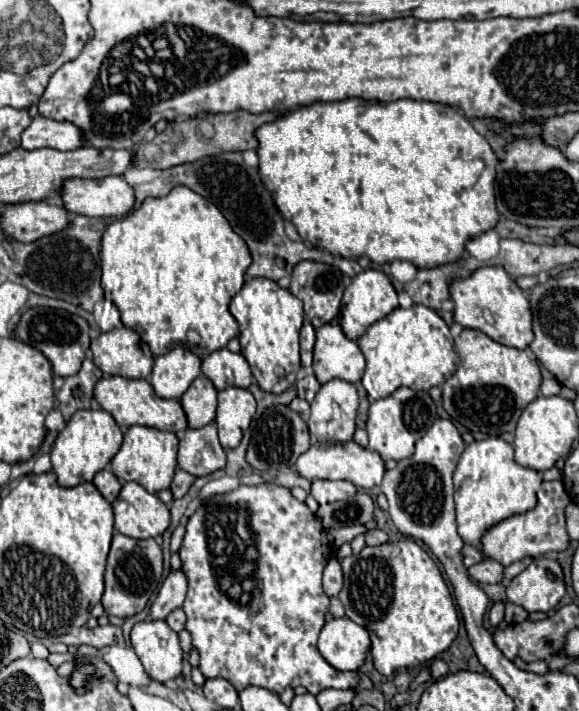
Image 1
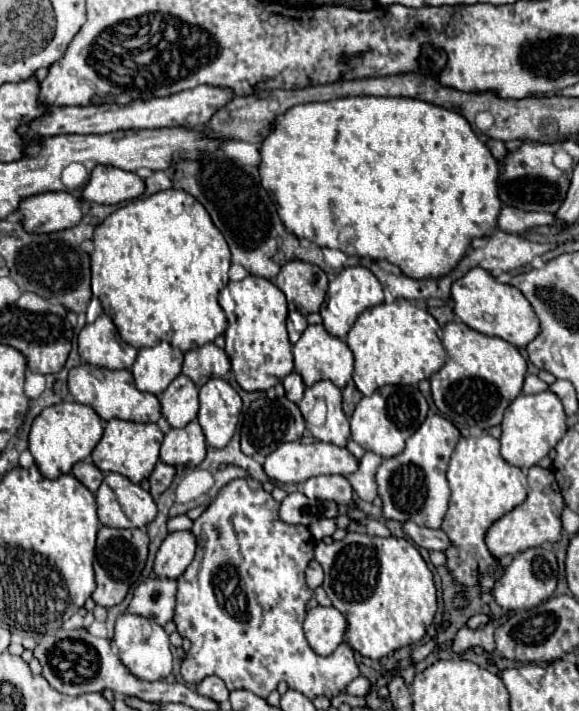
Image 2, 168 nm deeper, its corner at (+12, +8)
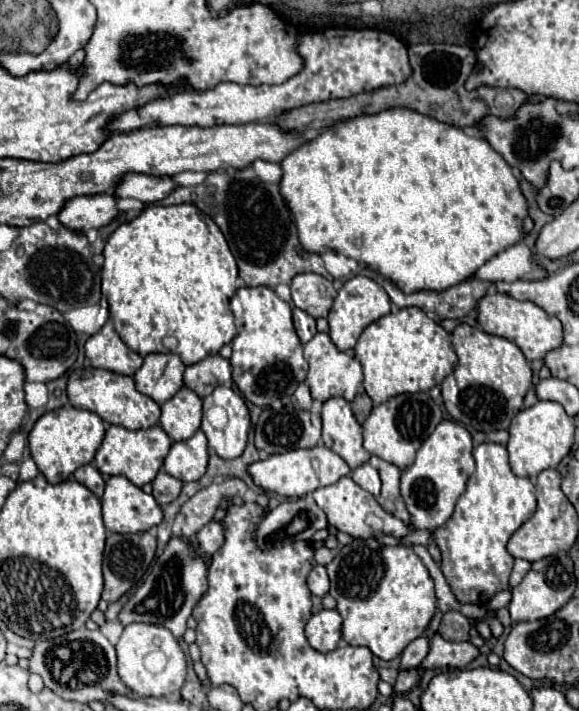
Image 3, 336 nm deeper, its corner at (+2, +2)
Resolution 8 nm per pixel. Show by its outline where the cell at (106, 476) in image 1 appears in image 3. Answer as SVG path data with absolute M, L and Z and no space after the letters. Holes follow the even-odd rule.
M92 464L80 466L80 468L74 472L74 478L76 478L80 484L84 484L88 490L92 490L98 498L104 494L106 480L104 480L104 476L98 472L96 466L92 466Z

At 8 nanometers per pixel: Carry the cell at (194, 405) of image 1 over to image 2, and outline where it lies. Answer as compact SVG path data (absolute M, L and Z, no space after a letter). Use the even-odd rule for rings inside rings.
M176 376L158 400L162 406L162 418L166 418L170 428L184 428L188 422L196 420L198 388L188 376Z

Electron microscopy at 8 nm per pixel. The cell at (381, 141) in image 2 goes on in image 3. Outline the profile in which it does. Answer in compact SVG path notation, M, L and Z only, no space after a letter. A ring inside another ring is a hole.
M388 108L374 116L356 116L350 120L342 120L342 122L326 128L314 140L298 146L294 152L290 152L280 162L280 166L282 166L280 192L282 192L290 212L294 214L294 222L298 228L298 238L300 238L302 248L306 248L308 252L316 252L316 254L334 250L348 258L366 262L370 268L378 270L382 276L394 280L398 284L398 288L406 288L406 292L419 290L441 292L452 288L454 284L460 284L462 280L470 278L486 260L490 260L498 252L502 252L508 246L518 244L522 240L522 220L528 216L528 204L520 192L518 178L512 174L512 168L504 162L504 158L484 138L468 136L458 126L442 124L440 120L436 120L432 116L422 116L420 112L414 112L410 108ZM356 238L362 240L362 246L352 244Z

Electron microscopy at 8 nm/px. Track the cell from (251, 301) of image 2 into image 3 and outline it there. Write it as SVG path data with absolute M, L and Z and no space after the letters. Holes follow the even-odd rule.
M244 286L230 301L238 329L232 340L232 378L238 390L256 406L268 406L274 398L290 396L304 382L308 362L302 356L302 344L294 332L292 308L268 286Z

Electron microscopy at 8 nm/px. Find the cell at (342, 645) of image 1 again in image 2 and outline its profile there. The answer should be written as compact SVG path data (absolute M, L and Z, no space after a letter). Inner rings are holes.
M310 608L304 618L304 634L310 648L320 656L330 656L344 642L346 618L334 608Z

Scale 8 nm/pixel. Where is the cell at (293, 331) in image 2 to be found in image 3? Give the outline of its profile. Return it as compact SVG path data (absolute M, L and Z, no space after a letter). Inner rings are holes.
M294 308L294 326L296 326L296 334L298 334L302 344L306 344L318 332L316 320L310 314L306 314L304 310L298 310L298 308Z

